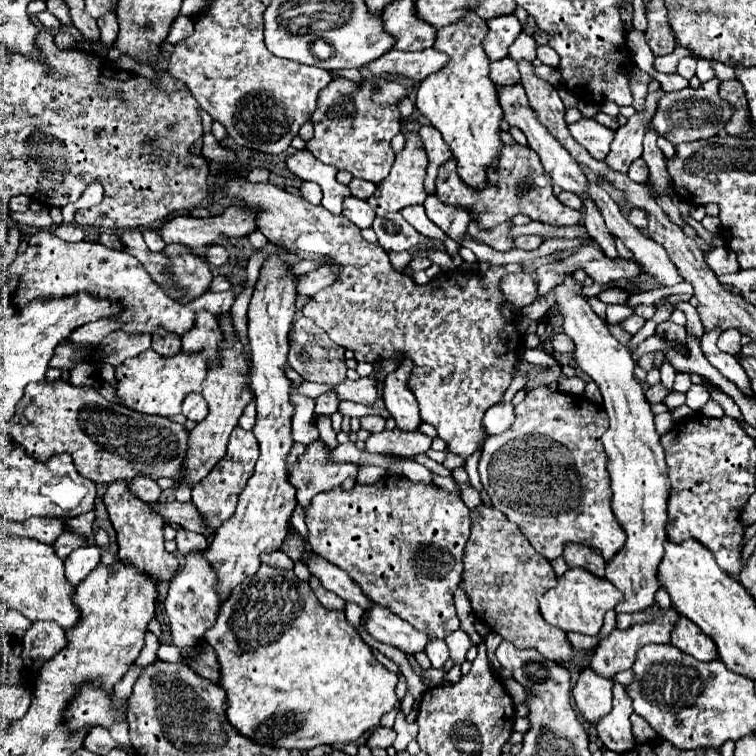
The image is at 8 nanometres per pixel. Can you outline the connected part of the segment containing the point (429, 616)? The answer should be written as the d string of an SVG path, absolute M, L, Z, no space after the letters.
M387 474L381 480L377 480L371 486L363 486L363 484L355 484L351 490L341 490L341 488L333 488L329 492L323 492L319 496L313 498L311 508L307 510L305 516L307 528L309 528L309 544L313 552L319 552L319 556L323 556L325 560L329 560L331 564L343 568L351 580L355 580L355 584L361 586L363 594L379 604L385 604L389 610L393 610L397 616L401 616L403 620L407 620L413 628L425 632L429 636L429 642L437 640L437 638L445 638L447 634L459 630L459 618L455 612L455 604L453 604L453 592L459 588L461 576L463 576L463 554L465 554L465 544L469 540L469 532L471 532L471 510L463 504L463 500L451 492L447 492L445 488L439 486L425 486L425 484L413 484L411 480L407 480L405 476L395 476L395 474Z

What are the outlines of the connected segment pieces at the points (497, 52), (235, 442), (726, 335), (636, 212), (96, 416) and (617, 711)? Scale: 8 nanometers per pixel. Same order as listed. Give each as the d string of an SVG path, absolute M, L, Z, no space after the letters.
M505 14L505 16L491 18L487 26L489 26L489 34L487 40L483 40L483 48L491 62L501 60L507 56L509 46L521 34L521 22L517 20L515 14Z
M237 426L231 432L227 454L215 464L215 468L209 472L207 478L204 478L199 484L195 485L195 488L192 488L191 499L193 504L199 510L199 514L205 518L205 524L211 530L217 530L223 522L229 520L229 516L233 516L235 504L237 504L237 496L241 494L241 490L245 488L247 480L251 478L251 472L255 468L257 458L259 458L257 438L253 436L251 430L243 430L241 426Z
M727 330L727 332L721 332L721 336L719 336L719 342L717 342L717 346L719 346L719 350L721 352L725 352L725 354L739 354L739 348L741 348L741 344L739 344L739 340L741 340L741 334L737 332L737 330Z
M633 208L633 210L629 212L629 216L627 216L627 222L633 224L635 228L639 228L639 230L645 230L645 228L647 228L647 214L645 214L645 210Z
M39 380L25 388L23 400L19 400L19 412L15 412L15 420L9 424L13 440L27 450L29 456L35 456L37 460L47 460L53 454L69 452L73 456L75 468L81 476L111 484L115 480L131 480L135 476L149 476L153 480L167 476L173 480L179 480L179 468L183 462L183 456L187 452L187 434L189 430L183 424L171 422L169 418L161 416L147 416L141 412L133 412L131 408L123 404L115 404L105 400L93 386L73 386L69 380Z
M615 682L613 684L613 710L607 716L603 716L603 720L599 720L597 724L599 738L609 750L623 754L635 748L635 738L631 734L631 724L629 724L631 714L633 714L631 698L625 686Z

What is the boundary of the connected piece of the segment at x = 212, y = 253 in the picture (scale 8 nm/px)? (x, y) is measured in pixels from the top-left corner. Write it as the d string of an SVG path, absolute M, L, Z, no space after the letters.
M211 246L211 248L207 250L205 258L209 260L209 264L221 266L221 264L225 264L225 262L229 260L229 254L227 254L227 250L225 250L223 246Z

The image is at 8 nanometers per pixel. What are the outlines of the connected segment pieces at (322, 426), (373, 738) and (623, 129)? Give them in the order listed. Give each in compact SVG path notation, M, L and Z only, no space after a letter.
M321 416L319 422L317 422L317 428L319 428L319 434L321 434L321 440L329 444L329 448L333 450L337 446L337 434L333 432L333 426L331 426L331 416Z
M379 726L379 728L375 728L373 734L369 736L367 746L369 746L369 748L389 748L389 746L395 742L395 738L397 738L397 732L395 732L393 728L383 728L383 726Z
M663 88L649 92L645 98L645 108L641 112L635 112L625 126L619 126L615 132L615 140L611 142L611 156L607 156L607 164L619 172L627 172L633 160L641 158L643 154L643 136L647 132L647 126L651 118L657 112L659 100L667 92Z

